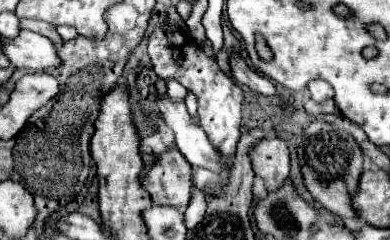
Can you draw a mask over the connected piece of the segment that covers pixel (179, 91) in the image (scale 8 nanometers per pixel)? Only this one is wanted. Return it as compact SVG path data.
M169 80L166 82L166 93L173 99L173 101L183 101L187 93L187 89L184 88L179 82L175 80Z

